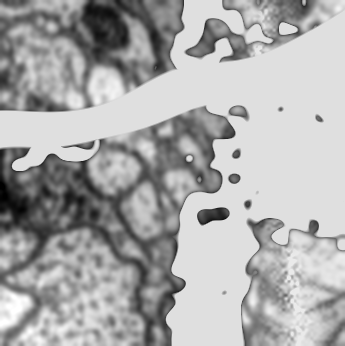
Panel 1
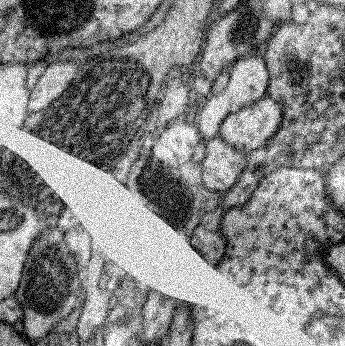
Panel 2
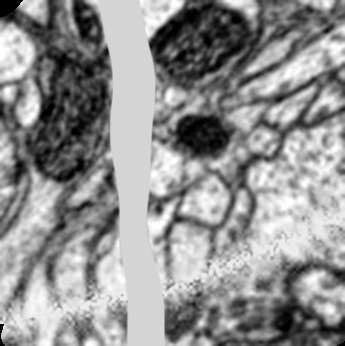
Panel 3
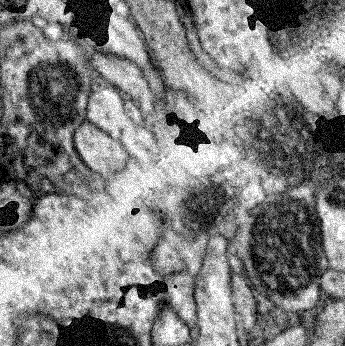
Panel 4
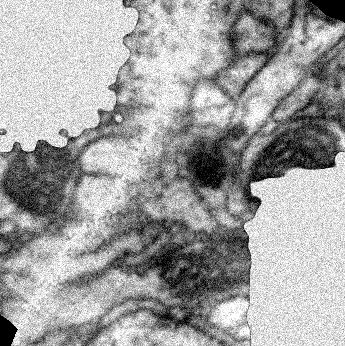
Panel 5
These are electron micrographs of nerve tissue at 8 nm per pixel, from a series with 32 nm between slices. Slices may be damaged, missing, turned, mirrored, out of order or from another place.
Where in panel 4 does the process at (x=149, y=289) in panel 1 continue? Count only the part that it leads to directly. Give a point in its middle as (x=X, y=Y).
(x=165, y=260)

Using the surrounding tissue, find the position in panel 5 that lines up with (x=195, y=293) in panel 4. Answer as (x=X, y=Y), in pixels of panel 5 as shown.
(x=247, y=84)

